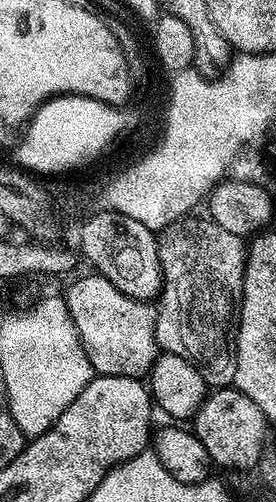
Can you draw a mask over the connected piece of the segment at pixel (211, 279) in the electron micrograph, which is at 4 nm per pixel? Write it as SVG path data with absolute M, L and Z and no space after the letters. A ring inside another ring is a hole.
M196 216L167 225L158 237L164 282L156 305L156 343L165 353L182 355L202 375L205 386L228 387L236 370L236 326L244 286L246 241L230 235L211 219Z

